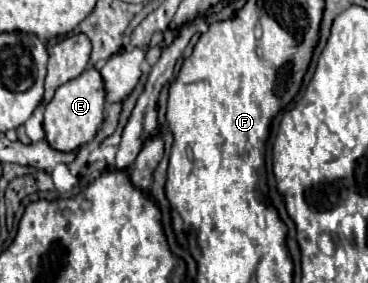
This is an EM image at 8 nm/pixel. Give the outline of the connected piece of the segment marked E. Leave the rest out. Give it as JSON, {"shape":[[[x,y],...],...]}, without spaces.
{"shape":[[[88,68],[78,78],[62,84],[52,102],[44,108],[44,132],[46,142],[60,152],[72,152],[80,148],[82,144],[90,142],[96,132],[100,130],[100,124],[104,122],[104,110],[106,110],[106,88],[104,78],[98,70]]]}

